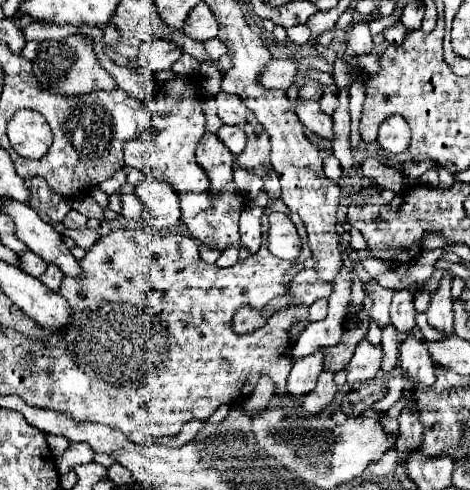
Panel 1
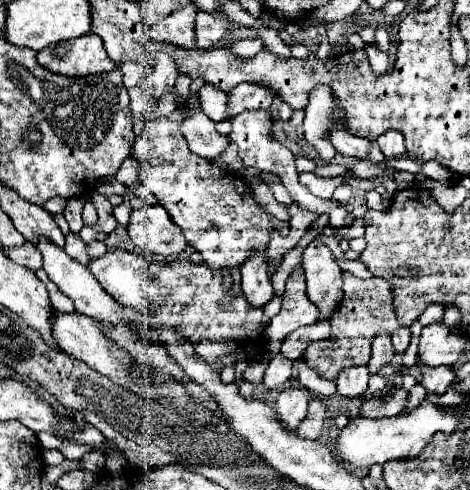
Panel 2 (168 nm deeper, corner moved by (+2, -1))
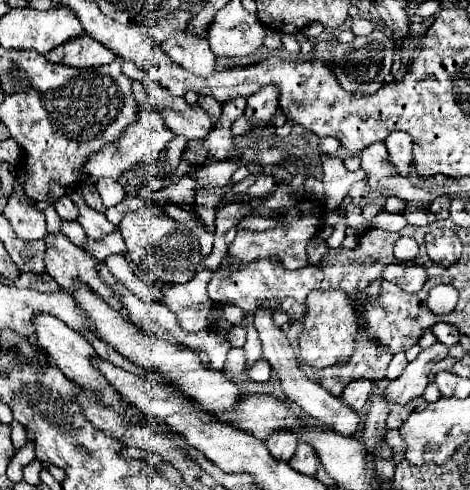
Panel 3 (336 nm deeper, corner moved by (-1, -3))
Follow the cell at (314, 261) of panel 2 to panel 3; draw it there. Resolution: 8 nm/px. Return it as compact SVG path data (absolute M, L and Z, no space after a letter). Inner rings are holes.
M313 290L307 298L307 308L303 330L299 332L301 360L311 368L345 364L353 354L353 344L357 338L357 318L347 294L343 290Z

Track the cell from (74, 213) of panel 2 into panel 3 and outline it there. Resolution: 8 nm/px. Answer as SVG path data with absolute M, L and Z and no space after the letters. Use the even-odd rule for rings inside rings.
M63 196L57 204L55 204L55 210L57 214L63 218L63 220L77 220L77 206L73 204L73 200L69 196Z

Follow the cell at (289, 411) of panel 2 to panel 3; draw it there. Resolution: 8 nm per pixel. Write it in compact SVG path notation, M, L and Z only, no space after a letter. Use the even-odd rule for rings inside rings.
M277 432L277 436L269 436L265 442L269 454L279 462L289 462L297 448L297 436L289 436L289 432Z

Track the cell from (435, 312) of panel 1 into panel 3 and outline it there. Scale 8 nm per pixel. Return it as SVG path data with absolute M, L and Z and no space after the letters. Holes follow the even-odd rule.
M441 342L433 344L431 348L425 348L417 360L407 364L405 372L397 380L387 382L383 396L389 402L389 406L391 404L407 404L413 398L423 396L427 382L429 382L429 372L433 370L433 366L437 362L441 362L447 356L449 356L449 350Z

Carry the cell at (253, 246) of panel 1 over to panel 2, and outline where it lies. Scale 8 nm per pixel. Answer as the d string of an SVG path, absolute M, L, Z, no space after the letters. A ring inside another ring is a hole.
M254 252L242 264L242 292L248 298L248 302L256 306L264 306L274 296L262 252Z

